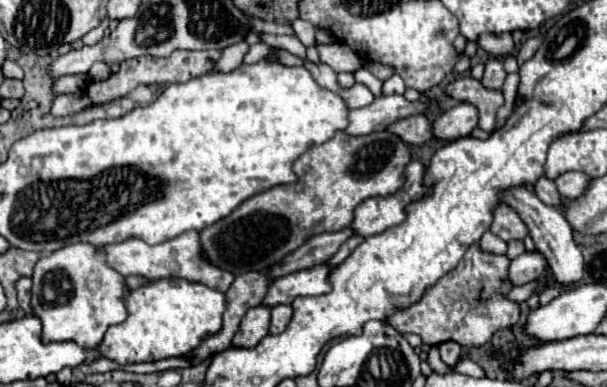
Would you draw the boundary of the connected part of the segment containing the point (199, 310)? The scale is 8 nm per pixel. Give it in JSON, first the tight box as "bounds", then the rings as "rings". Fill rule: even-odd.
{"bounds":[98,277,226,365],"rings":[[[168,277],[130,291],[126,305],[130,311],[128,319],[120,325],[112,325],[98,345],[102,357],[108,357],[120,365],[180,357],[194,351],[206,337],[216,335],[222,329],[226,295],[202,283]]]}

